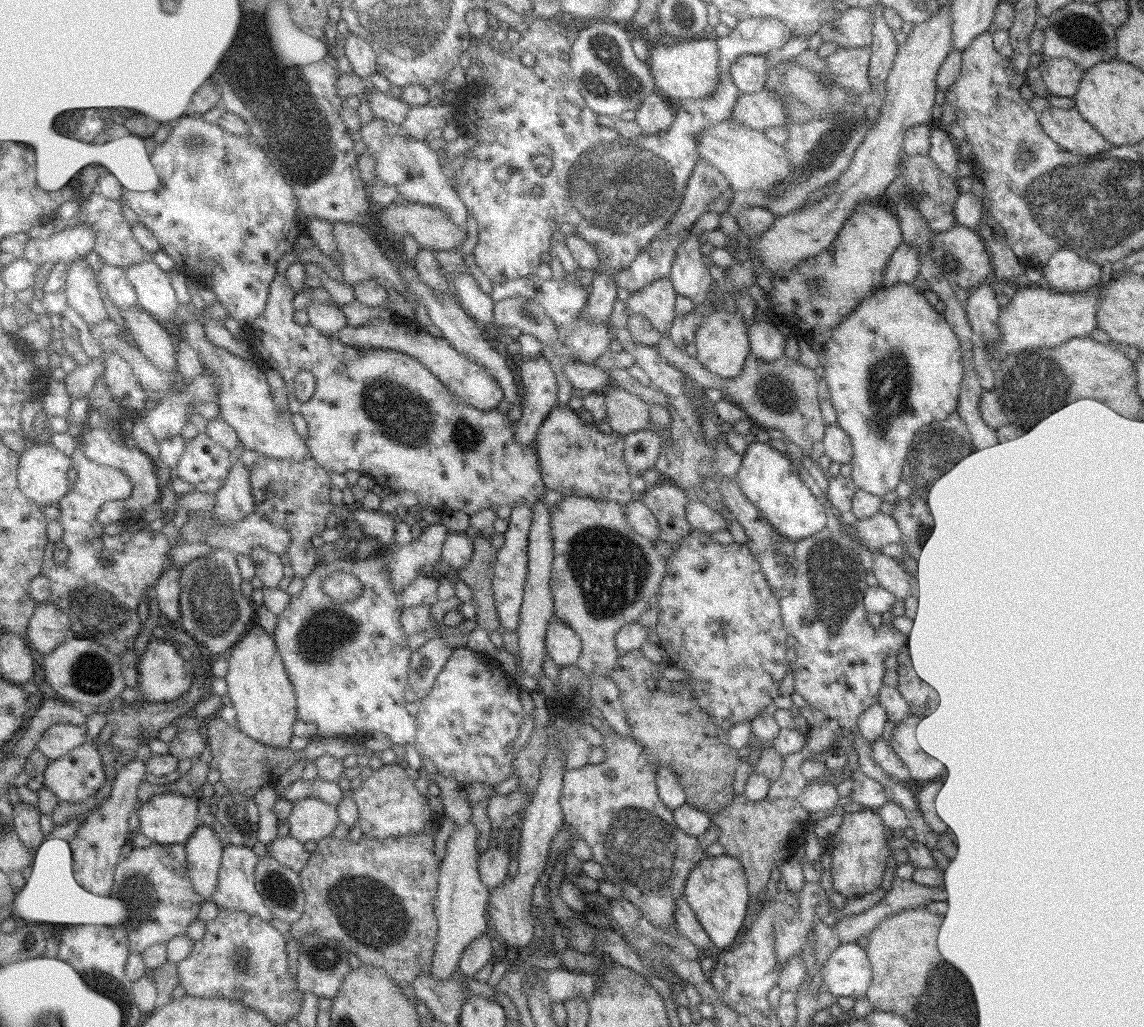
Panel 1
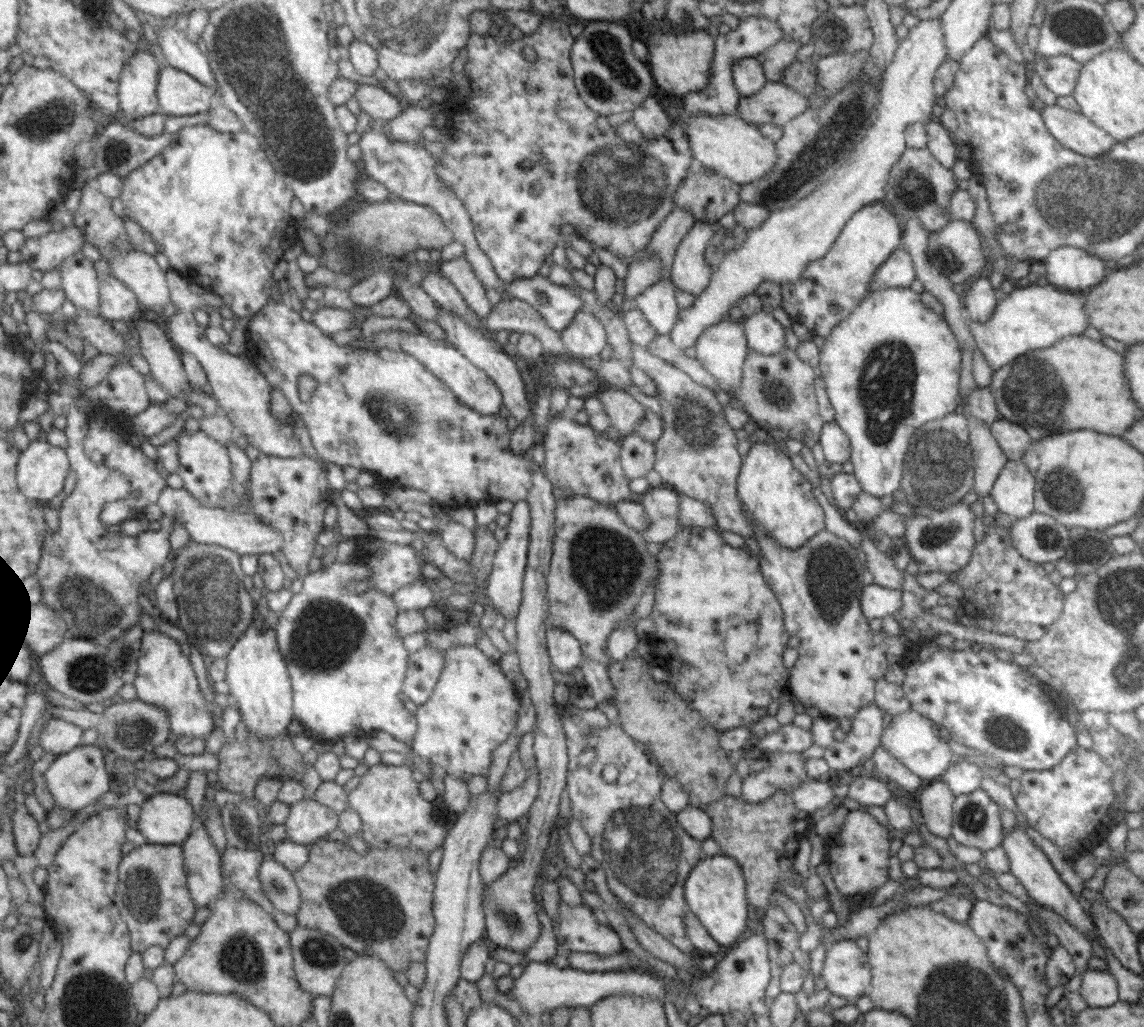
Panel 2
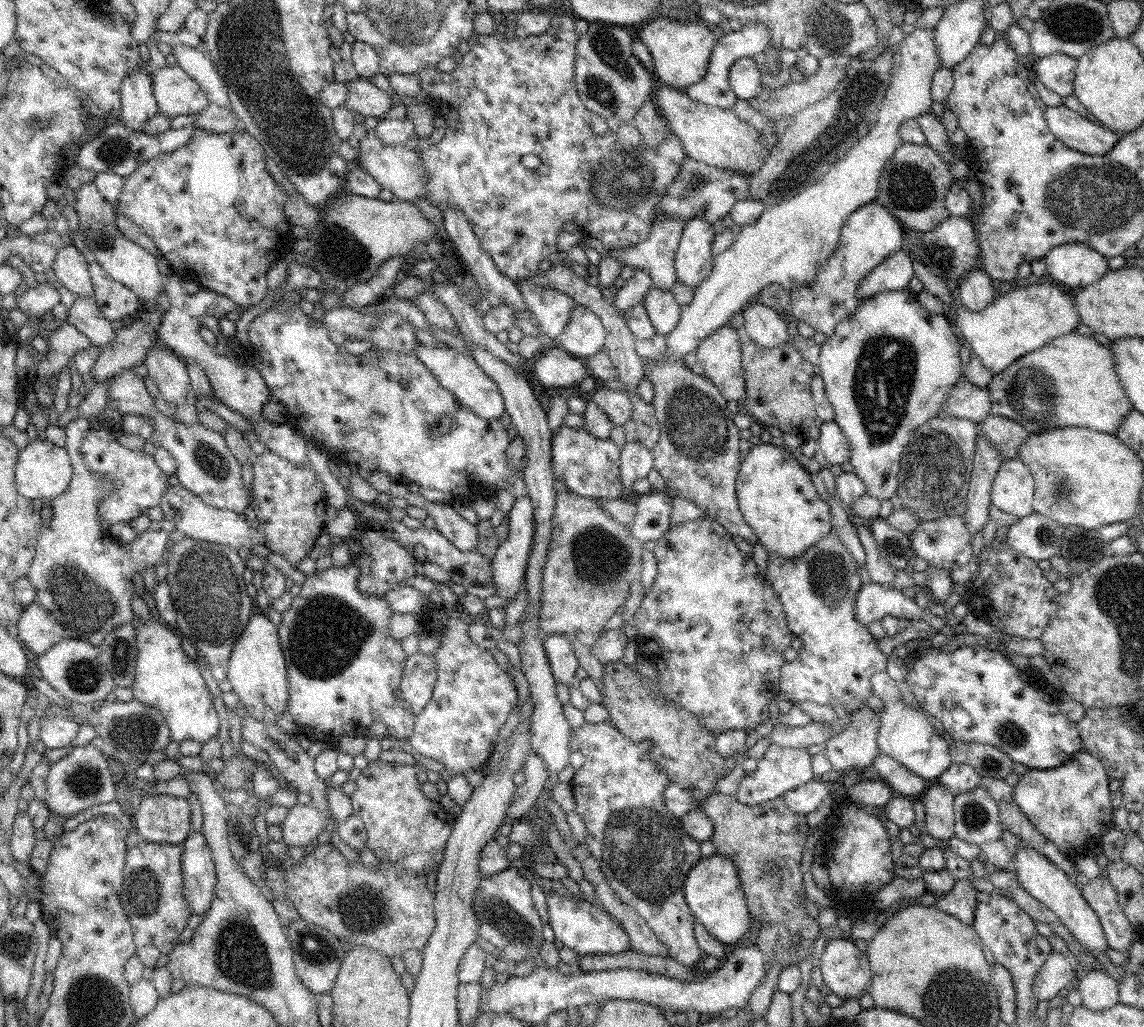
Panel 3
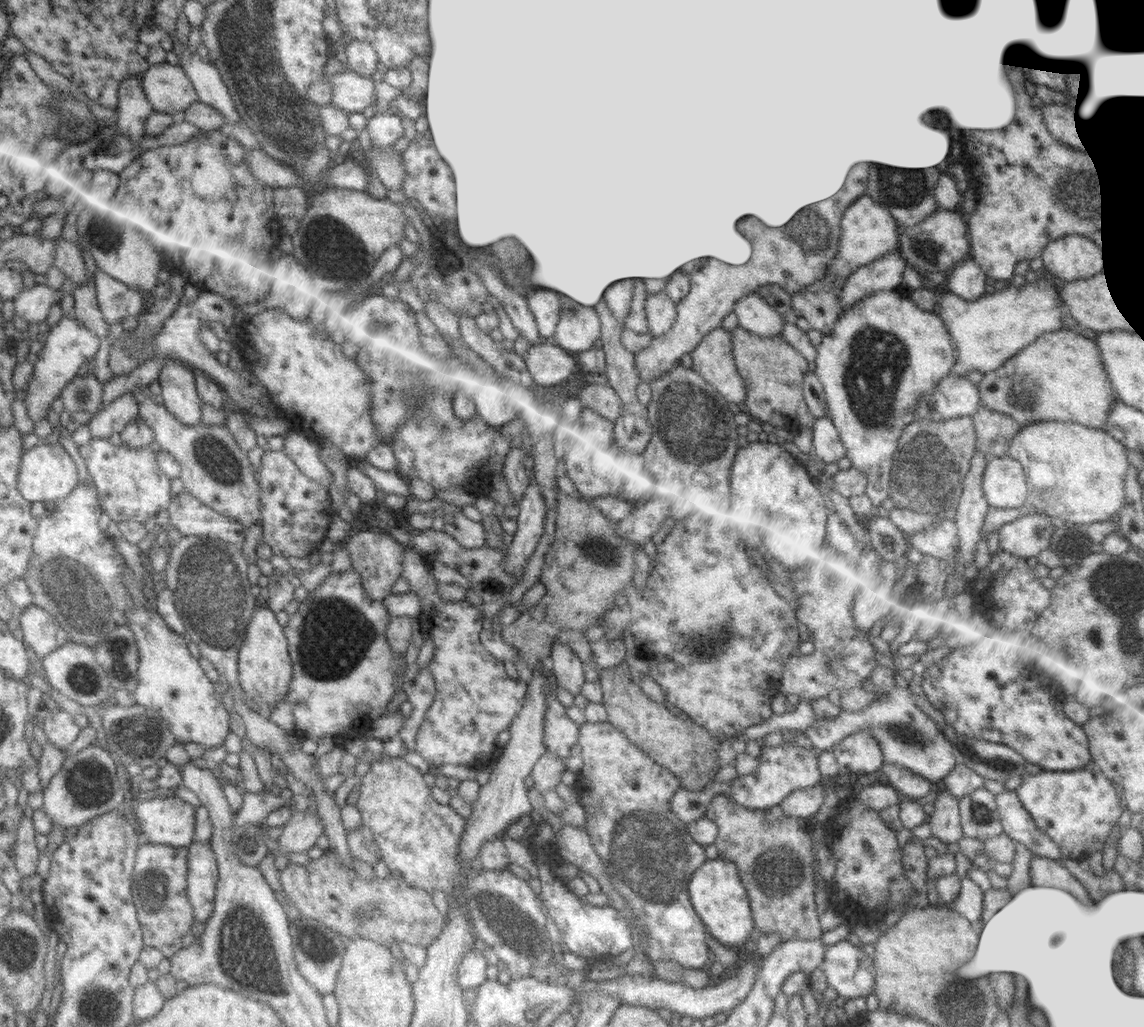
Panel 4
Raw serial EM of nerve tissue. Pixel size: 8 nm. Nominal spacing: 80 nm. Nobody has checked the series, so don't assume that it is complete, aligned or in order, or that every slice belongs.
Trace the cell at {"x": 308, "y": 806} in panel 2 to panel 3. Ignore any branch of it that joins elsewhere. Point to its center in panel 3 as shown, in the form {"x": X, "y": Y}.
{"x": 303, "y": 824}

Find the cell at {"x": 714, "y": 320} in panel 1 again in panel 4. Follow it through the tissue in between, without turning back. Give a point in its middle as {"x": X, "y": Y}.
{"x": 712, "y": 360}

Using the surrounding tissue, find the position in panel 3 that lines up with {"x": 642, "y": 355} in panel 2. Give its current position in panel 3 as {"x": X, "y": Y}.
{"x": 642, "y": 355}

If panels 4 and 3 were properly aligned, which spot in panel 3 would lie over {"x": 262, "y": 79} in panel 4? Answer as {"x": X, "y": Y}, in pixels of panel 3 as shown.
{"x": 267, "y": 81}

